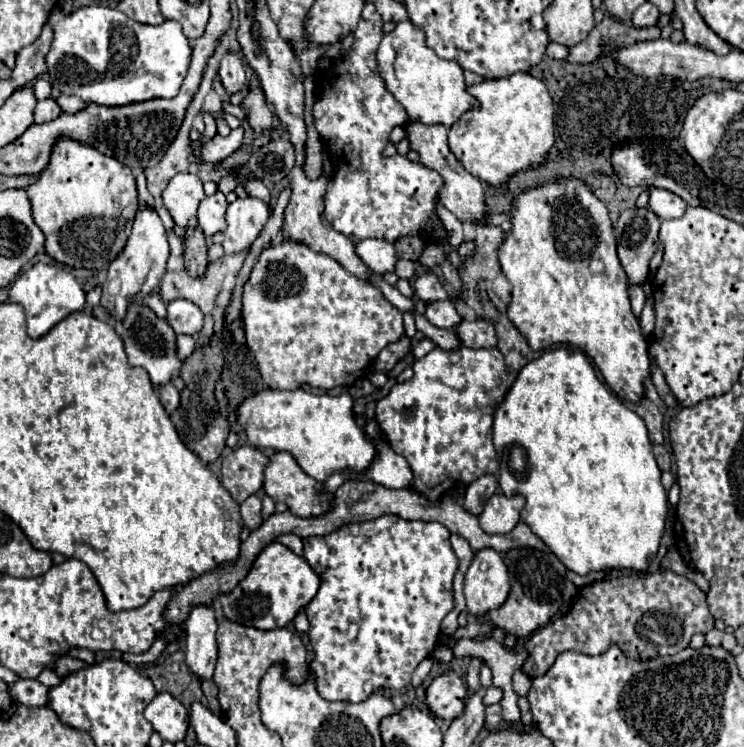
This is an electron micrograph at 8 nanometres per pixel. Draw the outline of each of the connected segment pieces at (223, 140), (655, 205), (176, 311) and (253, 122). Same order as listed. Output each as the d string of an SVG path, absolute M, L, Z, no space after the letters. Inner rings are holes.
M236 128L232 130L228 136L220 136L216 134L214 138L210 138L208 142L200 144L200 158L202 162L220 162L224 158L228 158L240 144L242 144L242 136L244 136L244 128Z
M648 188L650 192L650 202L648 208L662 220L668 218L680 218L684 214L684 210L688 208L688 204L684 204L684 200L680 200L680 196L662 190L662 188Z
M172 300L166 320L176 334L198 334L202 330L202 312L190 300Z
M252 82L248 86L248 90L244 92L244 100L240 104L240 108L246 112L246 122L250 124L250 128L254 132L268 132L272 128L274 122L274 112L270 110L264 90Z

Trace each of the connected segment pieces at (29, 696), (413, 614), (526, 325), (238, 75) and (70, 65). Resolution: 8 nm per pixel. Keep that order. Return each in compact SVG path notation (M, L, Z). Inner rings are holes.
M20 678L16 684L10 684L10 692L14 700L28 706L46 706L48 704L48 688L38 680Z
M384 514L376 520L370 522L356 522L356 524L346 524L344 528L338 528L330 532L328 536L322 538L304 538L304 558L308 564L314 568L314 572L320 576L320 588L316 596L308 602L304 608L308 620L310 620L310 642L314 648L314 658L312 658L312 672L316 676L316 686L318 692L324 700L346 700L346 702L360 702L366 700L374 690L378 688L404 688L410 678L414 668L432 654L432 650L438 644L440 638L440 622L442 618L454 608L454 596L452 596L452 580L458 570L458 558L450 546L450 532L440 524L440 522L422 522L422 520L402 520L396 514Z
M560 178L532 188L518 196L514 206L516 208L510 212L514 228L506 234L498 256L504 276L514 286L512 304L508 306L510 320L528 340L532 350L546 350L552 344L570 344L580 348L594 360L606 384L618 394L618 398L634 404L640 402L644 398L644 380L650 378L652 372L652 360L648 356L646 336L630 308L628 276L616 254L608 208L574 178ZM592 256L600 256L606 262L606 270L600 276L592 276L588 270Z
M228 52L222 58L218 74L220 74L220 82L222 82L222 86L224 86L224 90L228 94L236 94L236 92L240 92L246 86L246 76L244 76L242 60L234 52Z
M92 4L92 6L82 6L70 14L60 12L60 6L56 6L54 12L50 14L48 24L54 30L54 42L46 56L50 82L62 94L74 94L84 102L116 106L116 104L144 102L152 98L172 98L178 94L188 74L192 48L180 24L174 20L166 20L160 26L138 24L116 8Z

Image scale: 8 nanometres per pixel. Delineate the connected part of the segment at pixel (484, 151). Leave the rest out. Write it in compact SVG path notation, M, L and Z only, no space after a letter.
M516 72L506 78L494 78L494 80L484 80L480 84L474 84L468 88L468 92L480 102L480 108L462 114L460 120L450 126L448 142L456 158L472 176L492 186L502 186L514 174L524 172L528 168L538 168L546 160L554 144L554 104L542 80L526 72Z

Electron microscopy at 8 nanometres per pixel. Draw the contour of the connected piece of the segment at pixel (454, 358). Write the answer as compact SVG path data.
M462 346L456 352L446 352L434 348L430 354L414 362L414 376L402 384L394 384L390 392L376 404L376 422L390 442L392 450L402 454L413 474L412 488L429 500L437 499L440 493L438 484L447 480L447 490L458 484L467 486L482 474L496 474L498 460L492 444L492 422L496 406L504 400L508 392L504 356L498 348L472 350Z

